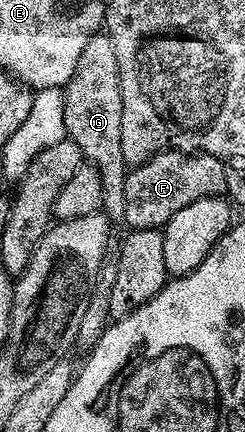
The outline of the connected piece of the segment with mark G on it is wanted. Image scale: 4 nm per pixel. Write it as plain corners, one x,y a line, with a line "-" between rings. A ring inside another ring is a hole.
106,33
94,35
89,41
89,45
85,45
85,53
81,53
81,61
77,63
73,77
63,88
63,100
65,101
67,138
79,146
84,160
95,167
101,177
102,214
111,221
122,220
125,213
125,177
129,170
129,164
121,153
121,77
117,69
117,53
113,53
111,38

